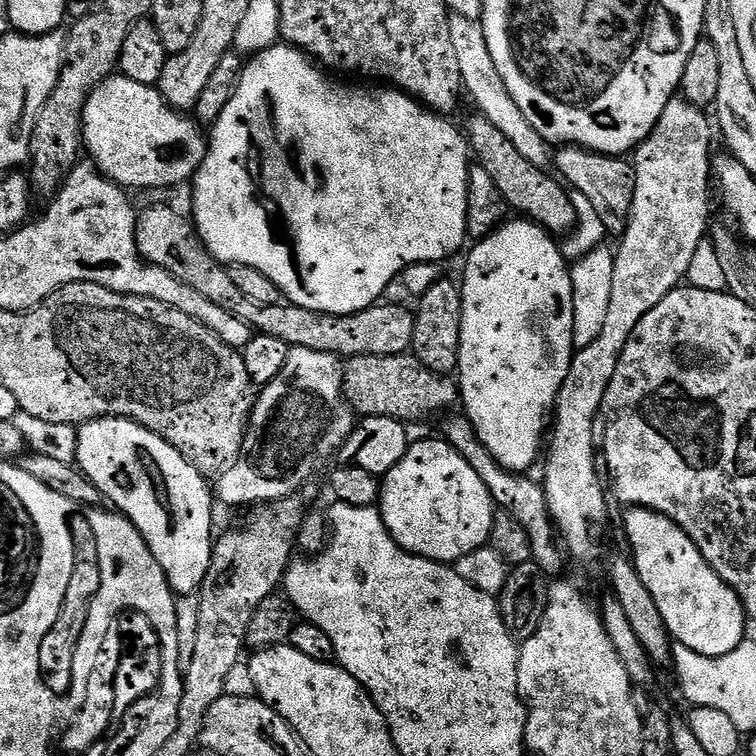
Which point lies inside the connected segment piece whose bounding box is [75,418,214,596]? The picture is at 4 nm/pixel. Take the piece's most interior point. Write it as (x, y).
(153, 486)

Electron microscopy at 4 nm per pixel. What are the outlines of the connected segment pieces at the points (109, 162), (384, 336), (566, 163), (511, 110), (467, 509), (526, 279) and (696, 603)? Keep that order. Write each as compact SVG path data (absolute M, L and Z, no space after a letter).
M113 74L103 80L88 95L82 114L82 148L87 159L95 164L101 176L108 177L125 190L132 188L172 188L175 184L187 185L202 166L208 153L208 140L200 128L191 120L191 115L171 108L164 101L159 87L134 82L122 74Z
M156 204L145 212L141 211L136 218L136 248L141 258L166 270L186 286L198 290L202 298L210 298L210 302L214 302L214 306L222 306L226 314L234 314L234 318L246 322L253 333L282 338L289 348L318 350L341 358L402 356L411 349L416 321L411 307L408 309L400 304L377 302L354 314L326 314L284 302L262 306L262 302L246 298L246 294L241 294L238 286L234 286L228 268L206 250L196 234L193 221L185 213L184 216L164 204Z
M560 146L554 152L554 168L575 191L586 198L590 212L613 238L623 236L628 228L628 219L634 202L636 174L631 163L618 156L603 156L601 152L590 152L587 148Z
M449 15L450 22L450 42L454 45L454 55L458 57L458 70L460 71L460 83L463 91L472 95L472 100L476 103L475 111L481 116L485 116L510 142L514 145L514 150L526 158L526 162L534 162L534 166L547 169L550 164L550 145L540 137L538 132L526 122L522 115L522 110L514 106L514 98L510 98L510 92L506 90L506 84L502 78L498 78L498 70L494 70L494 58L490 58L490 50L486 46L486 34L483 27L477 21L461 16Z
M443 438L420 440L409 443L406 454L388 473L382 477L380 498L378 501L380 517L388 528L388 533L415 556L425 556L440 564L451 565L466 554L485 547L492 536L492 523L498 517L497 509L486 490L486 482L478 478L478 473L470 467L470 462L458 454L451 444Z
M512 218L507 222L500 225L499 229L495 232L490 233L487 238L479 242L473 243L471 246L472 253L468 256L468 261L464 264L464 280L460 284L460 297L462 298L462 330L460 331L460 367L458 369L458 394L462 399L462 412L463 415L468 417L470 423L474 426L474 430L478 434L478 438L482 442L482 446L486 446L486 450L490 450L490 454L494 456L497 462L506 470L515 472L517 474L524 474L529 471L528 467L535 462L536 459L541 459L542 448L540 452L540 443L545 443L546 433L550 428L550 417L553 415L554 409L556 407L556 399L558 394L562 390L562 382L566 382L566 374L570 370L570 362L574 355L574 294L572 293L572 273L570 271L569 261L564 261L564 256L560 253L560 248L555 244L553 237L549 233L545 232L539 224L533 224L531 220L527 218Z
M629 507L625 512L624 532L632 547L630 559L646 590L650 590L650 598L658 602L669 636L676 644L703 656L715 658L733 652L746 638L746 617L738 594L718 578L698 546L670 518L649 508Z

